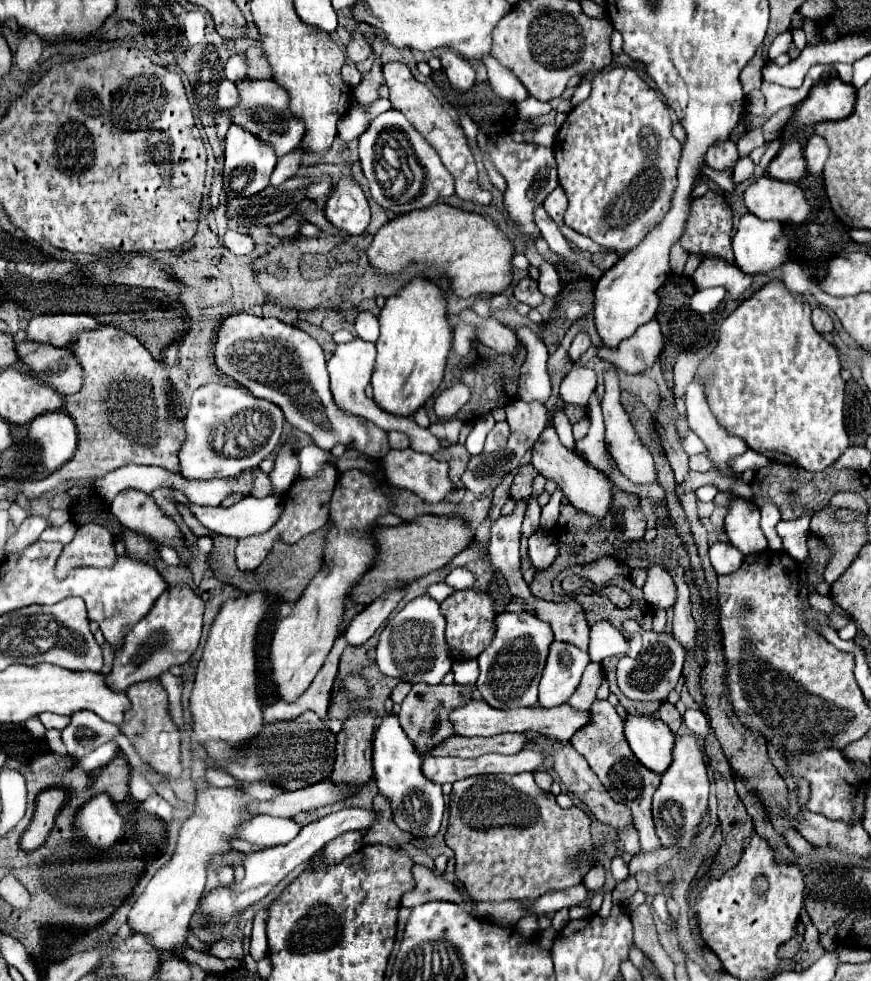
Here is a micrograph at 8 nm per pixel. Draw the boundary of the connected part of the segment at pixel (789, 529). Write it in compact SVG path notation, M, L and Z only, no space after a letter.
M804 512L800 518L790 520L790 522L778 522L778 526L776 526L776 532L782 538L784 550L798 562L808 558L806 536L810 530L810 520L812 520L812 514Z

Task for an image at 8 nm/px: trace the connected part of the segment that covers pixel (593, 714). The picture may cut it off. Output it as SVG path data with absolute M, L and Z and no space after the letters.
M594 700L592 708L590 708L588 724L584 728L580 728L570 738L570 742L576 748L576 752L580 752L588 760L590 768L600 778L600 782L610 792L610 796L616 802L622 802L632 810L634 826L640 832L640 844L642 844L644 852L652 852L652 850L660 848L660 840L654 832L654 822L652 822L652 812L650 812L652 792L656 790L656 784L660 784L660 774L644 768L640 764L640 760L636 760L636 756L632 756L632 750L628 748L628 742L624 740L622 726L624 726L624 720L616 714L616 710L610 702Z

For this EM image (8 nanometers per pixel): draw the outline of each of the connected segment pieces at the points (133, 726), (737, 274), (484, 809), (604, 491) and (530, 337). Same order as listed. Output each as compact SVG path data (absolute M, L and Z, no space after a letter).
M158 678L130 686L126 690L126 696L134 696L134 708L132 708L132 712L128 712L128 716L124 716L124 724L120 724L122 734L130 740L130 744L136 748L136 752L140 754L140 758L146 764L150 764L154 770L158 770L162 774L178 778L182 774L182 762L180 762L182 734L170 716L168 696L158 686Z
M702 260L698 270L692 276L694 284L698 288L712 288L712 286L724 286L734 298L738 298L742 292L746 292L752 284L752 278L742 274L734 264L728 264L724 260Z
M532 772L520 774L484 774L464 778L454 782L450 794L450 820L446 830L446 844L454 850L456 858L456 878L462 890L476 902L502 902L502 900L522 900L530 902L544 892L562 890L582 882L586 872L568 872L568 856L576 848L592 848L590 838L590 818L578 806L562 810L556 804L552 792L540 792L534 782Z
M548 426L548 428L540 434L538 442L534 444L530 464L532 464L544 478L554 480L554 482L562 488L564 496L570 500L572 506L582 508L584 512L588 512L588 514L592 514L592 516L596 516L596 518L600 518L600 516L604 516L604 512L608 512L608 508L610 508L610 498L612 498L612 484L610 484L610 480L608 480L602 472L598 472L596 468L592 468L592 466L590 466L586 460L582 460L580 456L568 452L568 450L562 446L562 442L558 440L558 434L556 434L556 430L554 430L552 426Z
M524 326L515 332L527 349L526 362L520 368L516 398L522 402L532 402L532 400L546 402L550 396L550 378L546 372L548 351L546 351L544 343L530 328Z

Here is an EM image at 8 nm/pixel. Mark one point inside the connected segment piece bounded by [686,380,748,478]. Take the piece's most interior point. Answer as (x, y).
(721, 449)

